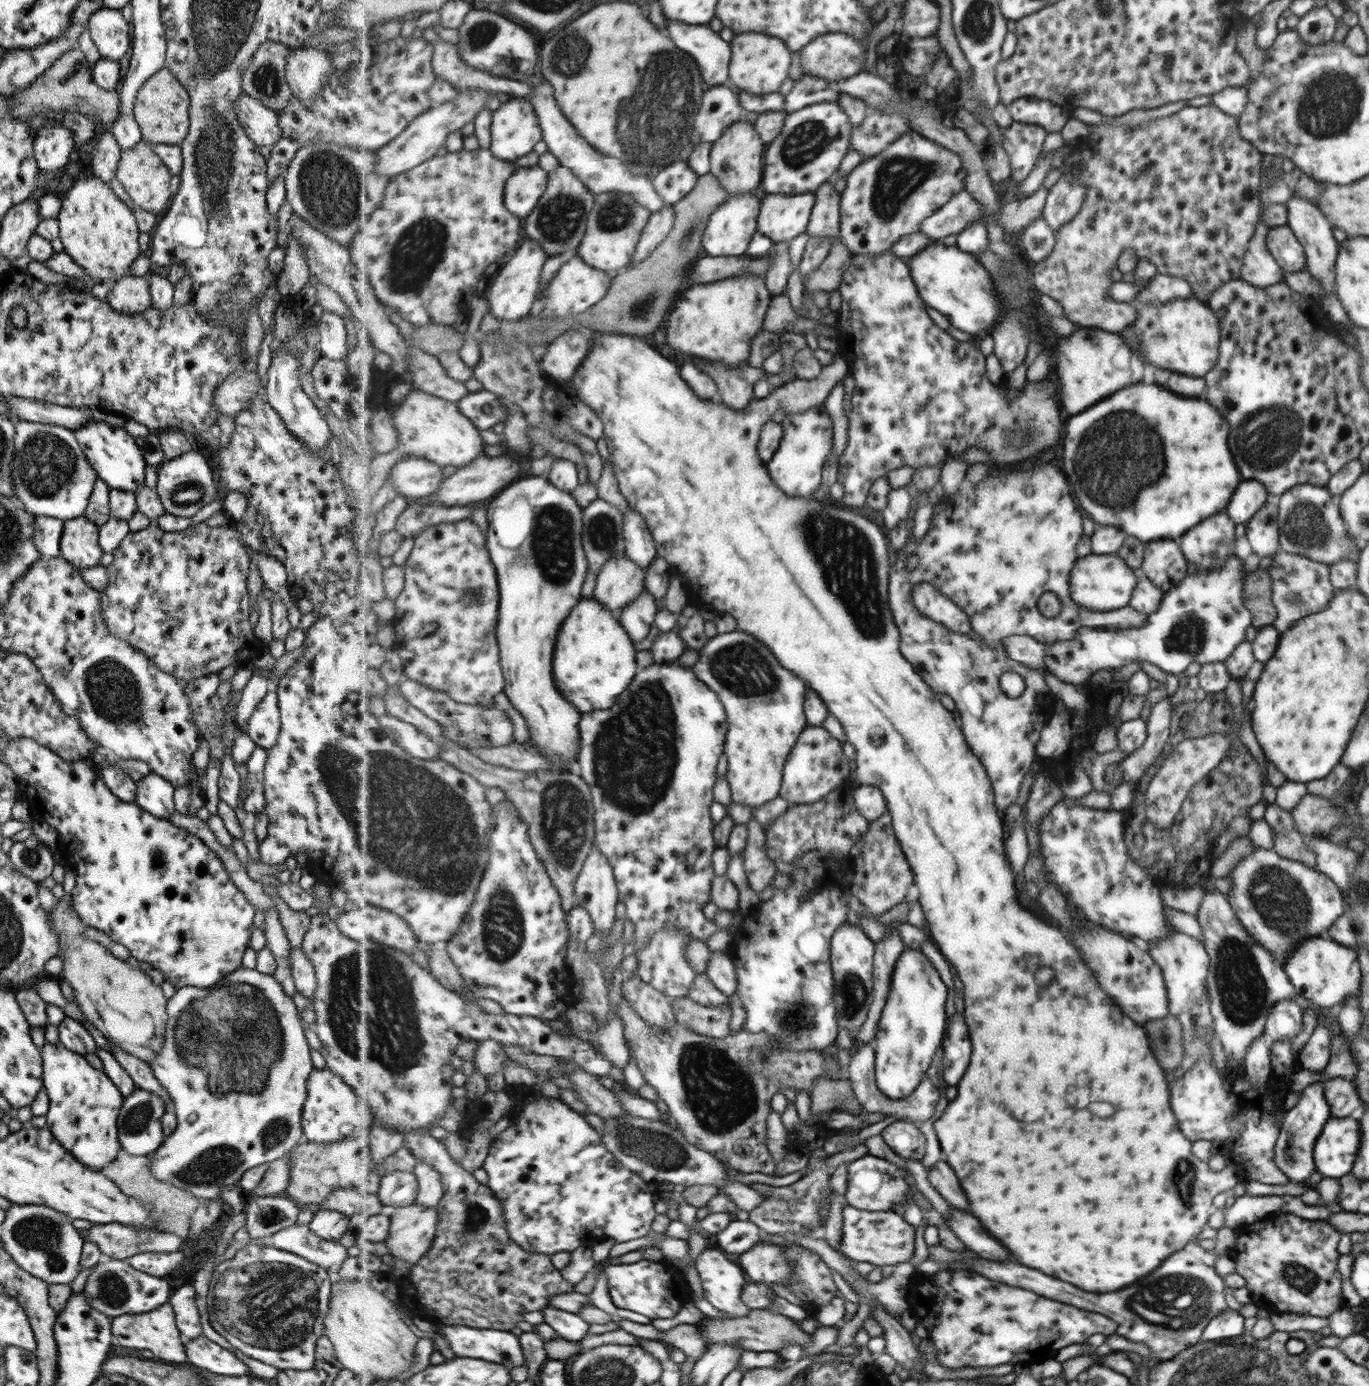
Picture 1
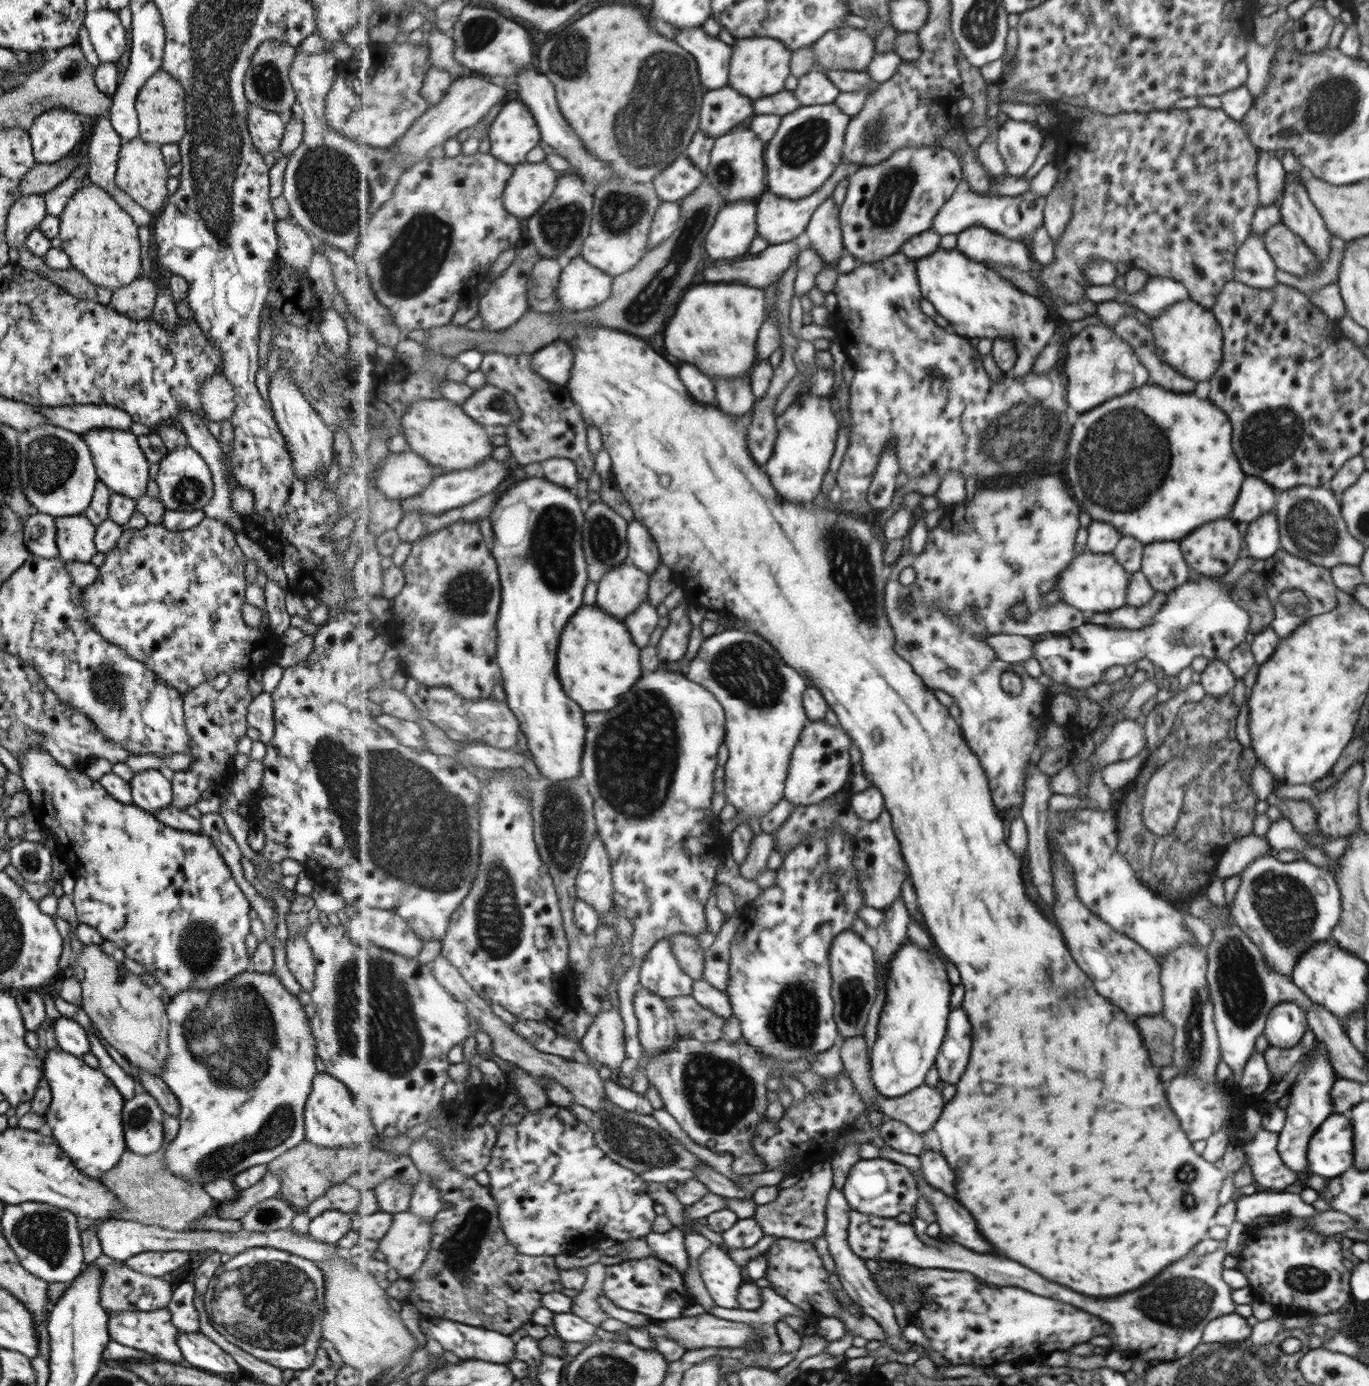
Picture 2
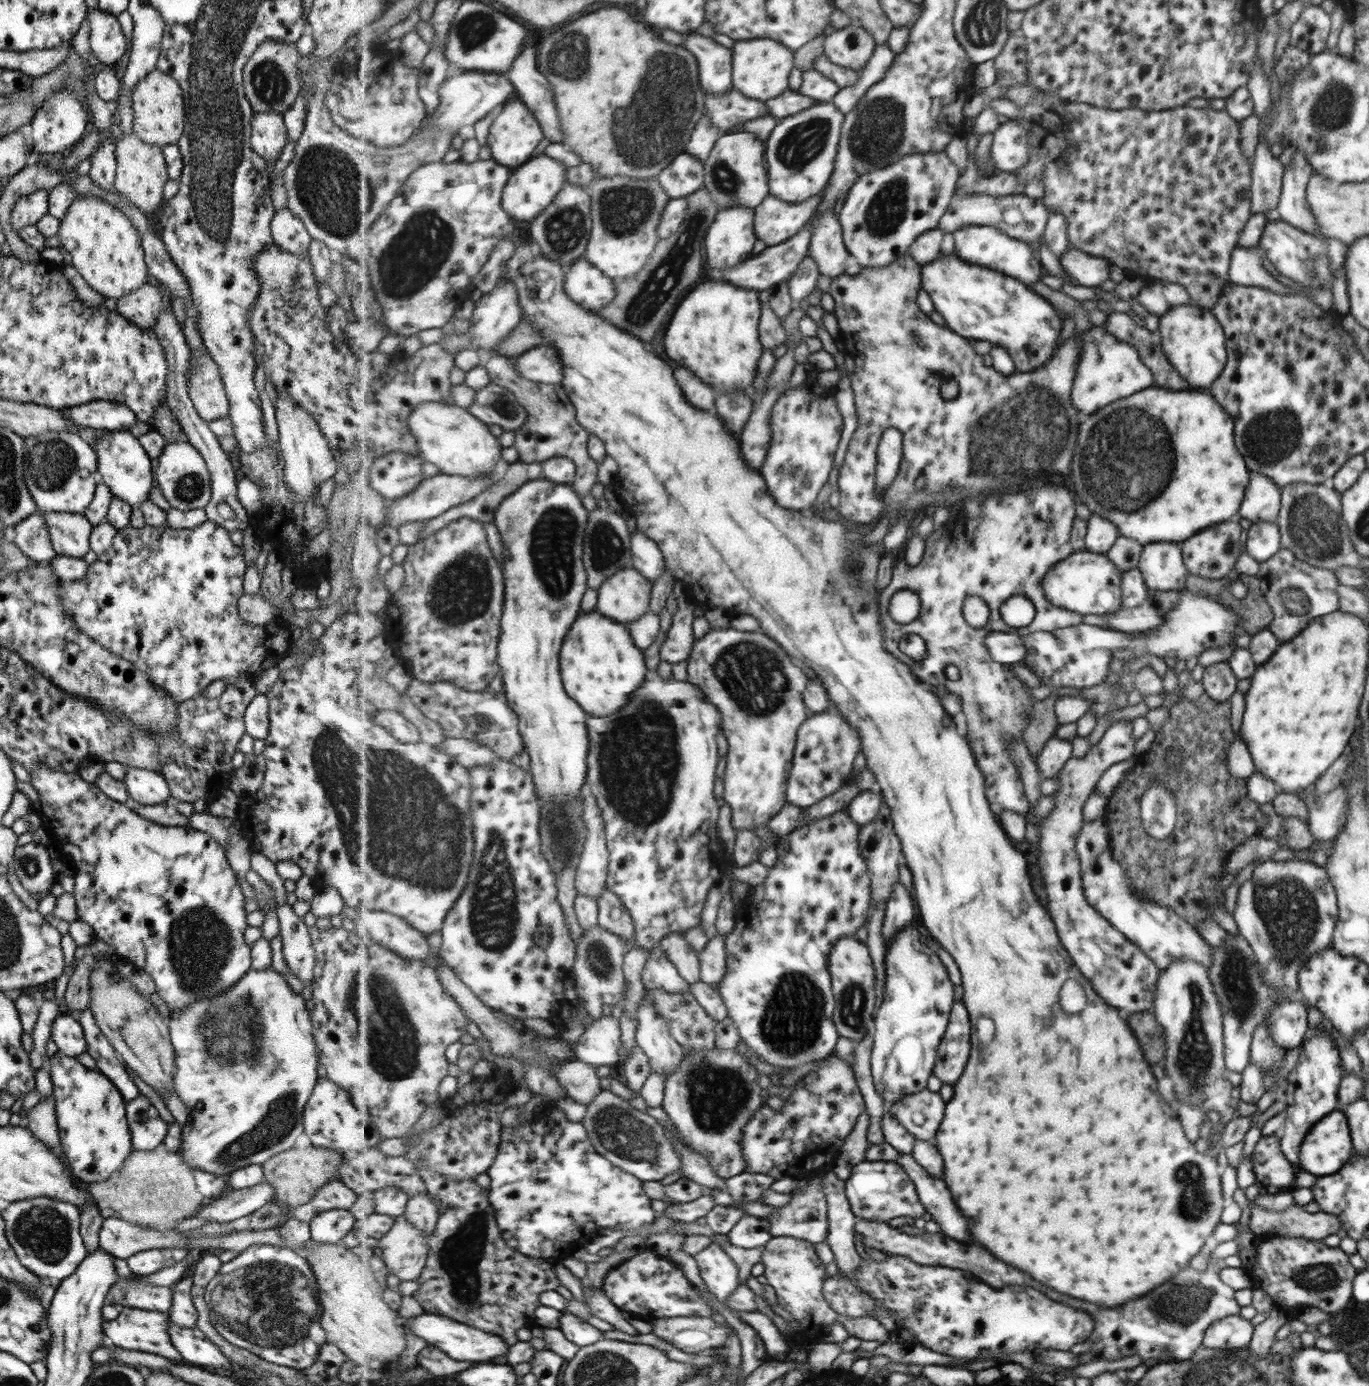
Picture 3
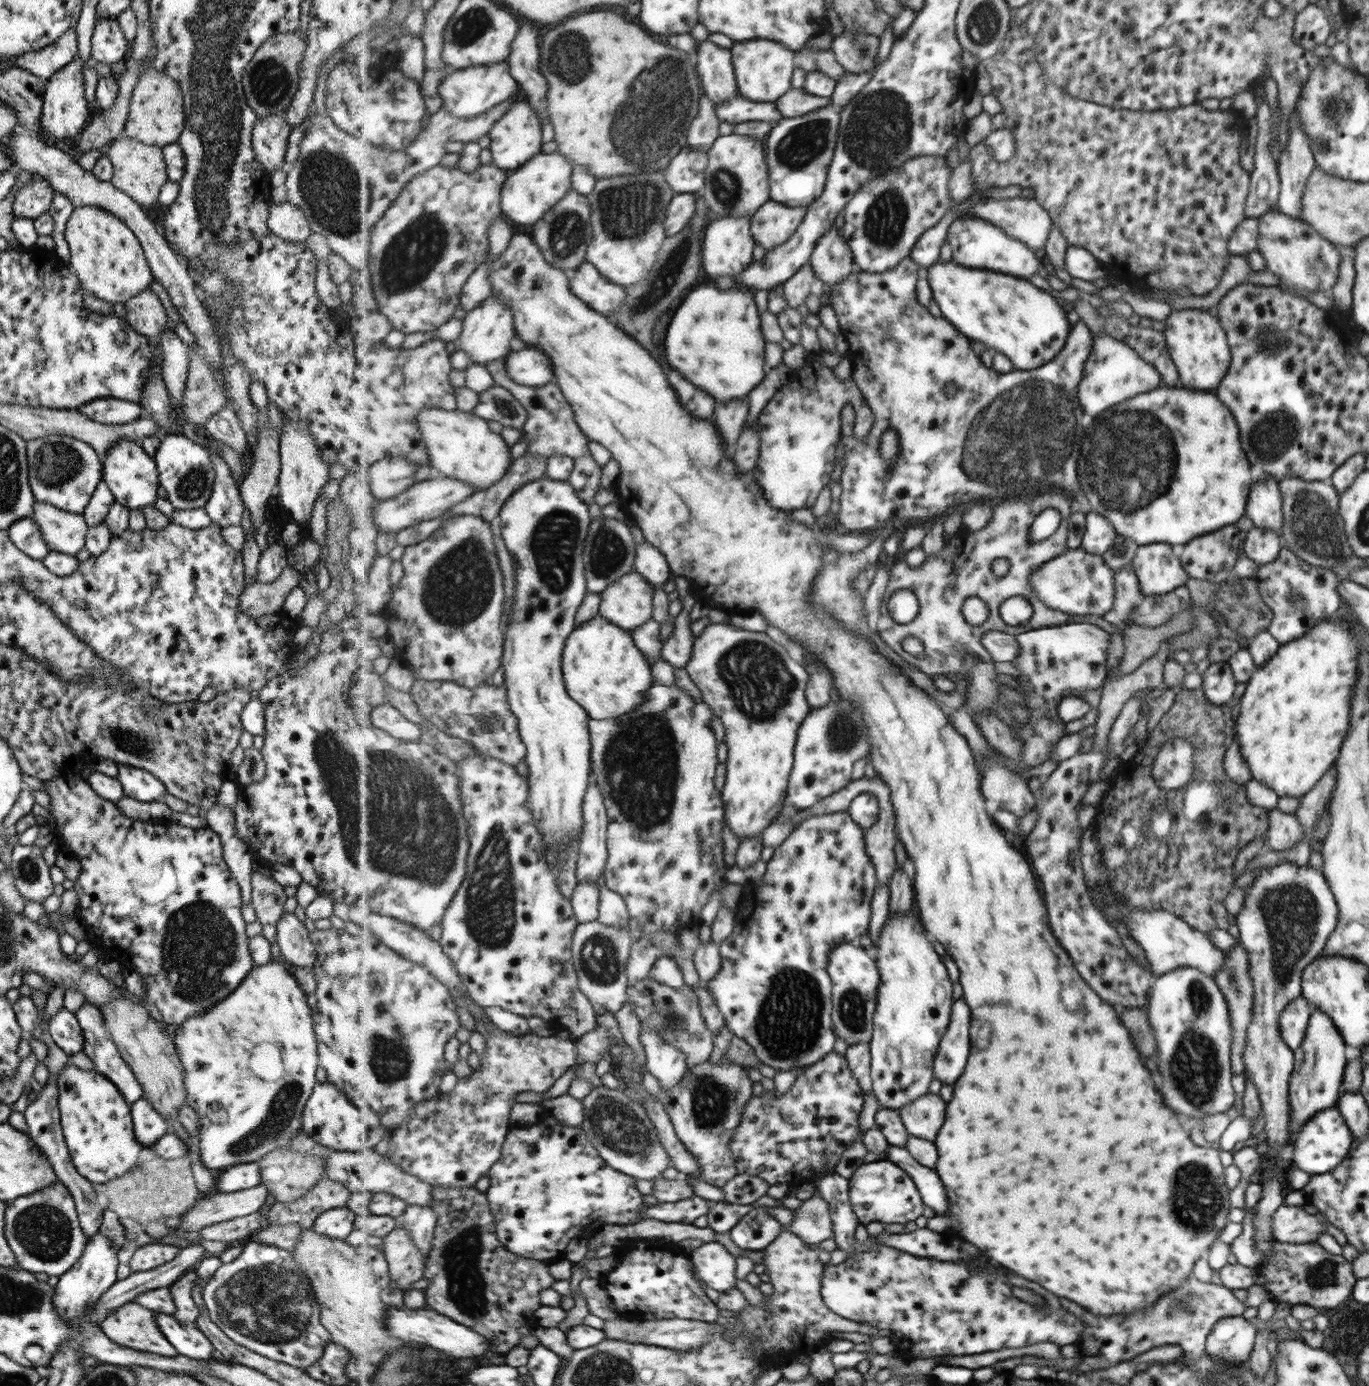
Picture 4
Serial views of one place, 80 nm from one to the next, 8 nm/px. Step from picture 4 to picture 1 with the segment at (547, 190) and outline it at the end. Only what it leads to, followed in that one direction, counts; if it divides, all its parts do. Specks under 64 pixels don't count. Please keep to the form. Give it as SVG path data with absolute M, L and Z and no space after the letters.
M518 167L506 184L506 207L515 216L529 216L544 197L550 172L533 167Z

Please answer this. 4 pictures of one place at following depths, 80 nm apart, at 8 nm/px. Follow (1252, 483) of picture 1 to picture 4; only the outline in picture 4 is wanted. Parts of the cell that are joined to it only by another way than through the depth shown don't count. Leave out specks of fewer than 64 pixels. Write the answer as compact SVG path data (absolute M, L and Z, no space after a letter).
M1269 477L1259 484L1255 482L1255 490L1247 500L1246 515L1255 527L1282 532L1282 495L1275 480Z

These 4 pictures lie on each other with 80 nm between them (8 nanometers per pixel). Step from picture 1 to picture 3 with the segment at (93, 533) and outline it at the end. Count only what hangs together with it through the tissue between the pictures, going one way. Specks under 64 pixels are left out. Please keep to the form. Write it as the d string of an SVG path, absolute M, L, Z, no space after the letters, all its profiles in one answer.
M39 513L42 513L51 546L57 555L81 559L89 551L88 536L92 526L82 514Z

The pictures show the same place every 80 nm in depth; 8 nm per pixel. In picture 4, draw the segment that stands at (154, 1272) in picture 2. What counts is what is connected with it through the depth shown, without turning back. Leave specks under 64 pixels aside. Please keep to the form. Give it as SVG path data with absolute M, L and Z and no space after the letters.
M154 1242L137 1247L128 1262L130 1272L148 1271L175 1258L179 1247Z

